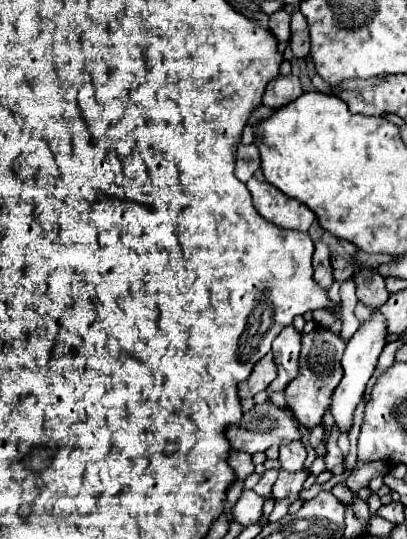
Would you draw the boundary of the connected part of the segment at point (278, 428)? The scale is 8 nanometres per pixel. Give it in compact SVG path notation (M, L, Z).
M269 401L263 405L255 405L247 413L245 423L231 425L225 435L231 443L231 449L251 455L273 445L279 447L301 439L301 435L297 433L297 421L291 419L285 409L279 409Z

